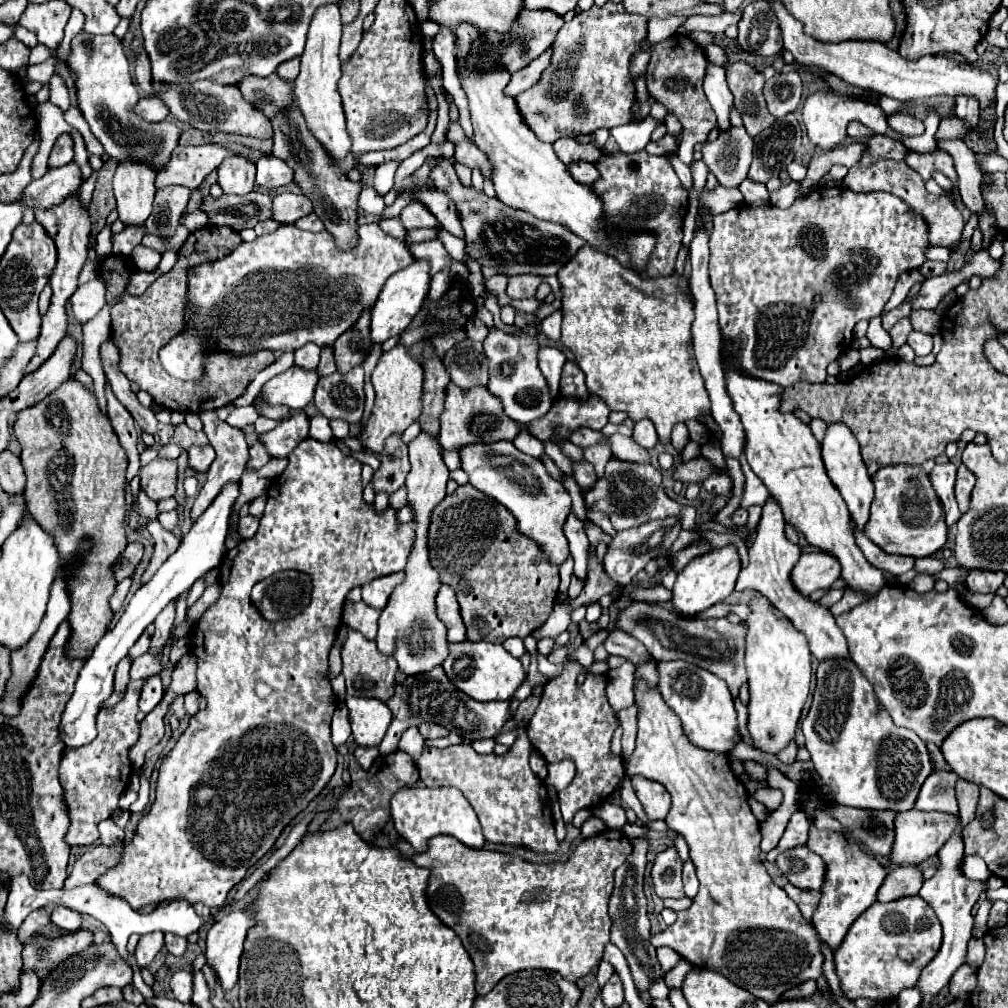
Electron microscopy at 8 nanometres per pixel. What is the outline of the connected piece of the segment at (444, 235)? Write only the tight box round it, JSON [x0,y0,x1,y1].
[439,230,465,262]

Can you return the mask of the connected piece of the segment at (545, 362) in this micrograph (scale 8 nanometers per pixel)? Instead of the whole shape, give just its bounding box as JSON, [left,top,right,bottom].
[537,348,565,400]

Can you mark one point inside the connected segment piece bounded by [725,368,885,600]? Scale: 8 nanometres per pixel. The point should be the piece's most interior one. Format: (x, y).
(781, 450)

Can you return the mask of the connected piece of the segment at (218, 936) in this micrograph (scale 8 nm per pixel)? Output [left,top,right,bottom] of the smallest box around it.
[207,908,253,990]

